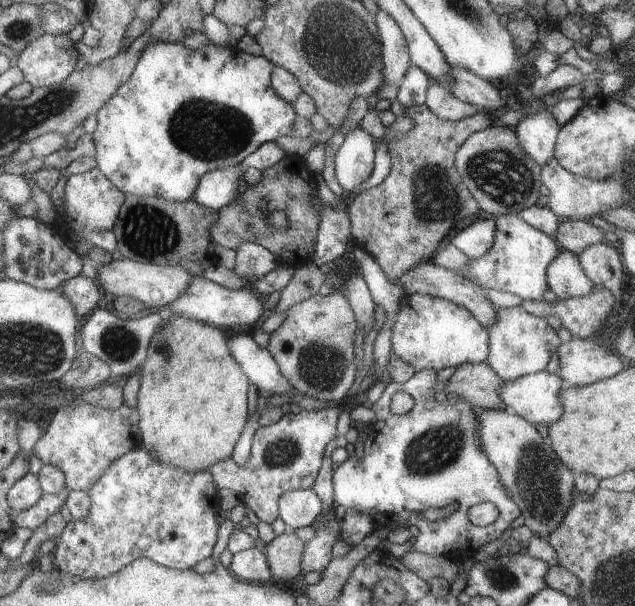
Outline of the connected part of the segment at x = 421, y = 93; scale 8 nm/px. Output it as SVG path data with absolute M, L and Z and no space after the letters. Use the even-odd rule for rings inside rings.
M412 65L403 76L397 90L397 101L405 107L424 104L432 78L421 68Z

